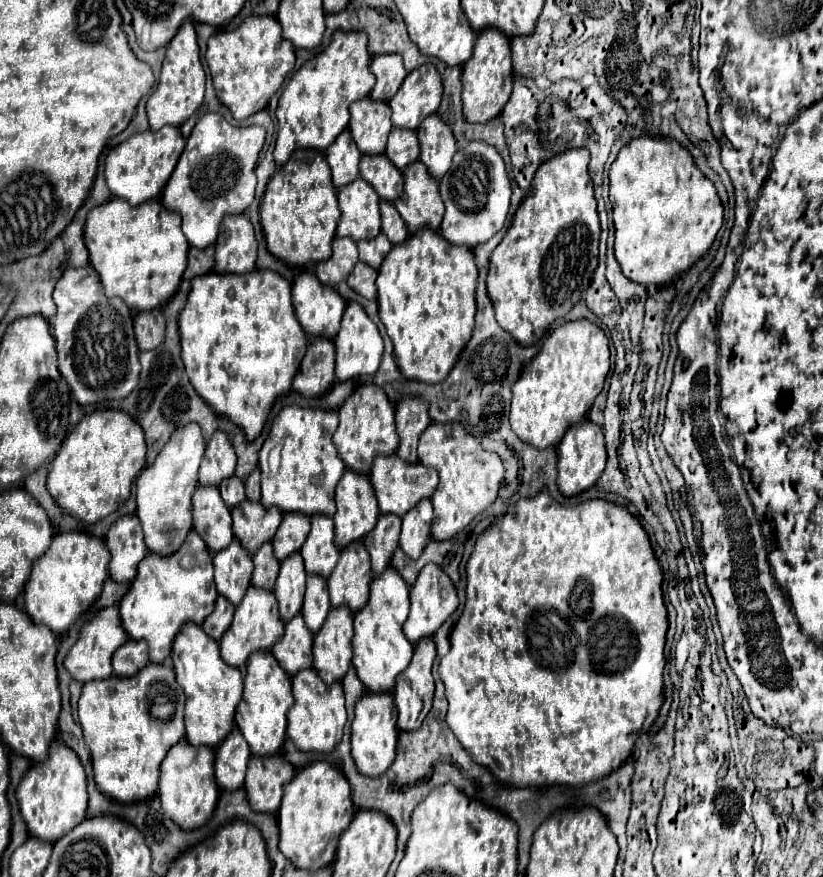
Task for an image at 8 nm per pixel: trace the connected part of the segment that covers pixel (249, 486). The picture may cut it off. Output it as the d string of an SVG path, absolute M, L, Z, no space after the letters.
M254 469L244 483L246 483L246 497L250 501L260 501L260 469Z

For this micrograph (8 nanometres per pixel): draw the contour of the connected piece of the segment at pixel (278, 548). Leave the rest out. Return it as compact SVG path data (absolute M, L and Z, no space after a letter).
M284 515L276 539L272 539L274 555L278 561L284 561L288 555L300 551L310 531L310 519L304 515Z

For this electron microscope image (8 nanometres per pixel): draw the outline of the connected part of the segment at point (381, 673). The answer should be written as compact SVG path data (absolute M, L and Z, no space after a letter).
M388 567L388 571L384 571L384 575L376 577L372 581L368 605L354 615L354 639L352 639L354 657L352 657L352 663L354 663L354 669L360 677L360 681L372 693L392 693L394 685L396 685L396 677L412 661L414 647L402 631L408 611L410 611L408 585L394 571L394 567Z

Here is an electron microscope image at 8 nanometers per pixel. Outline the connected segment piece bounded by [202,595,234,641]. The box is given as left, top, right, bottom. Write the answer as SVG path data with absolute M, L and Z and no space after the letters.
M218 595L214 611L202 623L202 627L204 627L204 631L208 631L208 635L212 635L212 639L220 641L220 637L224 635L224 631L232 625L232 619L234 619L234 607L232 607L232 603L228 603L228 599L224 599L222 595Z

